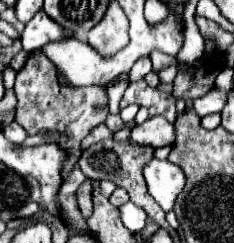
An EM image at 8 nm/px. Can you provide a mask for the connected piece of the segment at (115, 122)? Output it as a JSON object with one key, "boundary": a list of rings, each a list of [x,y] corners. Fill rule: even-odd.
{"boundary":[[[109,113],[106,119],[106,125],[111,131],[117,132],[123,128],[132,129],[135,126],[135,122],[124,123],[118,114],[114,115]]]}

